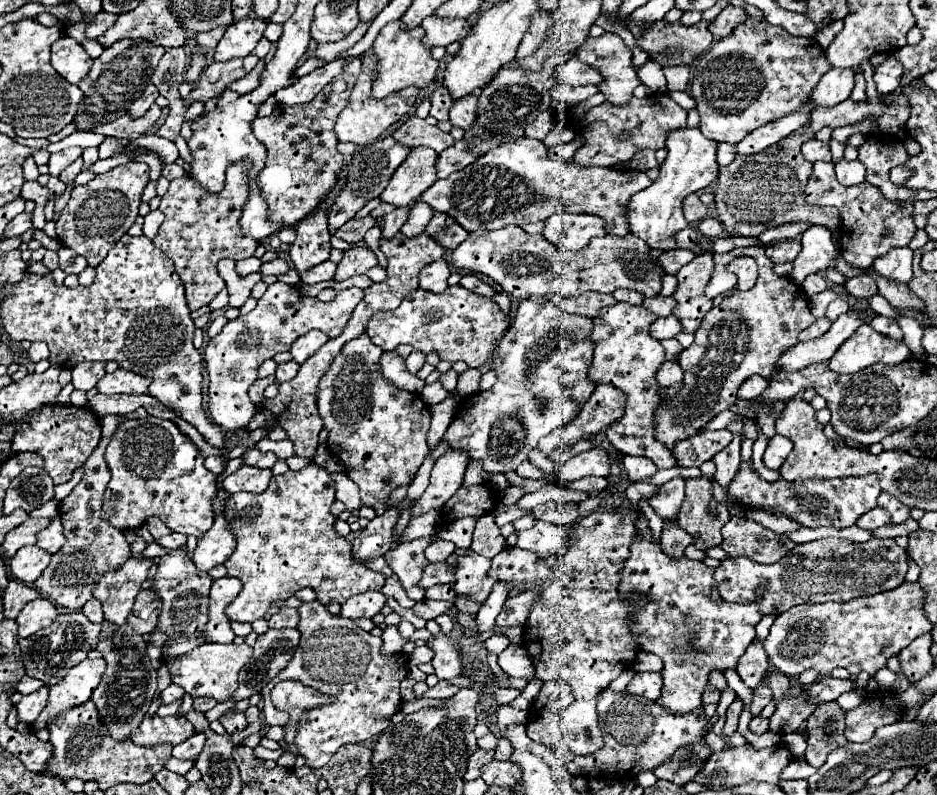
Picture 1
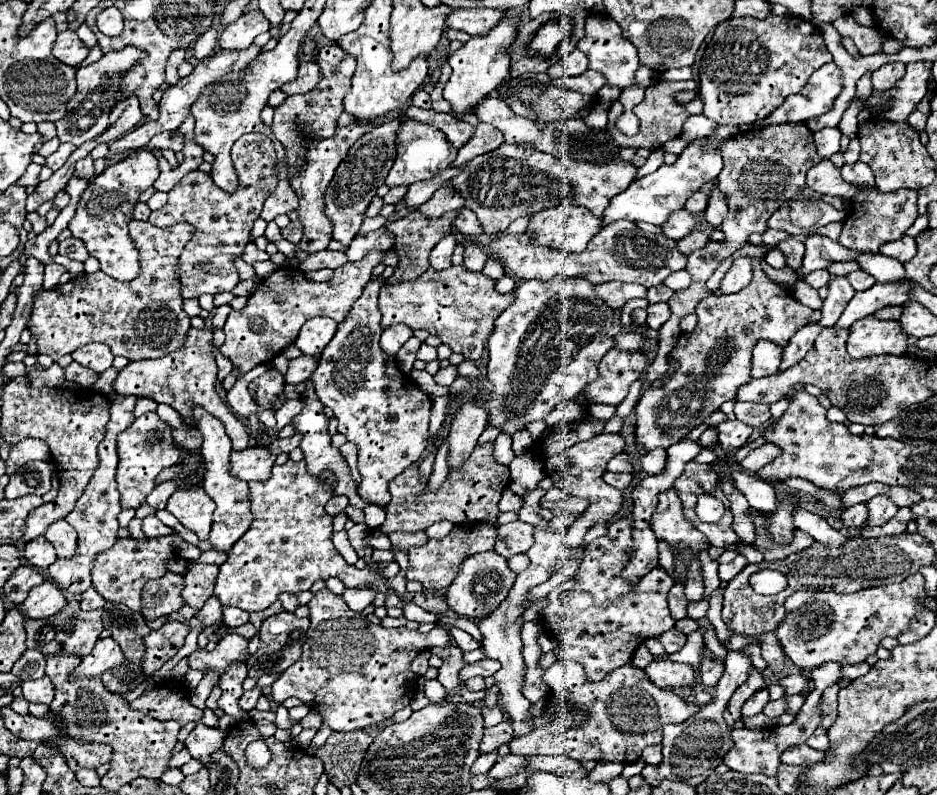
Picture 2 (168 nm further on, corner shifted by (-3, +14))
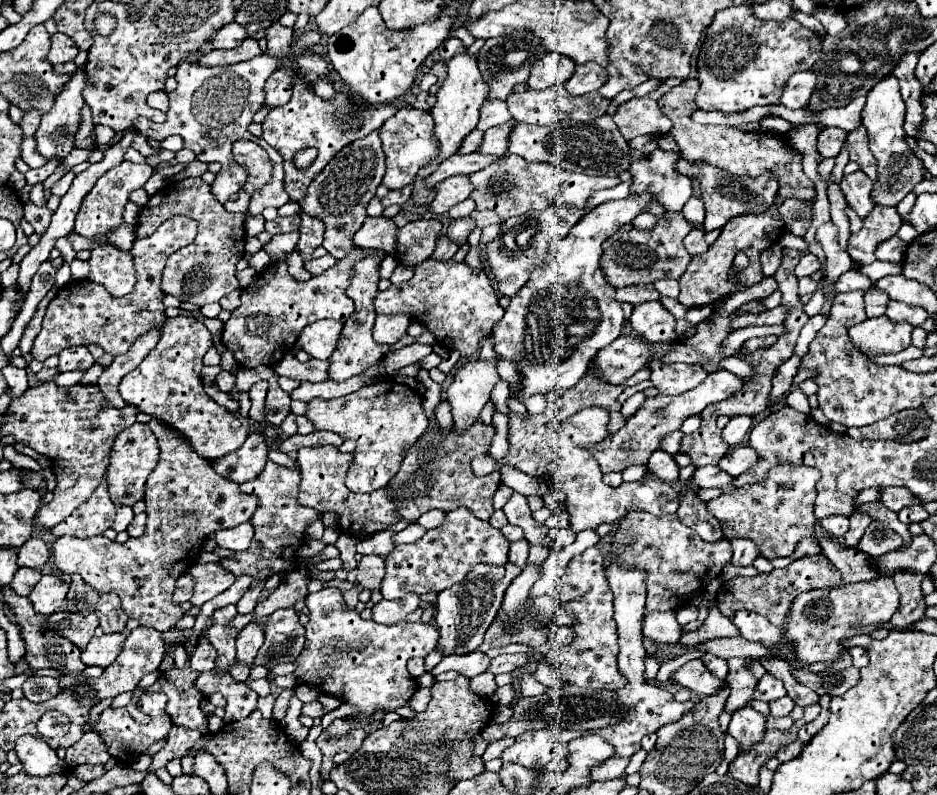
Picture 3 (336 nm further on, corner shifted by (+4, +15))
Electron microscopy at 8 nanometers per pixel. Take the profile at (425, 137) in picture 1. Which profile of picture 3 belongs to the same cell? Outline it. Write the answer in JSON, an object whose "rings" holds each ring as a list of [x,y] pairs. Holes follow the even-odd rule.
{"rings":[[[472,130],[464,140],[462,140],[462,146],[460,146],[460,154],[470,154],[470,152],[476,152],[476,148],[478,148],[478,144],[480,144],[480,140],[482,140],[482,132],[480,130]]]}

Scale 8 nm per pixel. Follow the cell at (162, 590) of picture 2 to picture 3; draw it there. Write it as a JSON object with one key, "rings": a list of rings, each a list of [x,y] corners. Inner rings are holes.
{"rings":[[[182,574],[176,580],[176,588],[174,588],[174,594],[172,594],[172,602],[176,602],[176,604],[186,602],[190,598],[190,592],[192,592],[192,580],[190,580],[188,574]]]}

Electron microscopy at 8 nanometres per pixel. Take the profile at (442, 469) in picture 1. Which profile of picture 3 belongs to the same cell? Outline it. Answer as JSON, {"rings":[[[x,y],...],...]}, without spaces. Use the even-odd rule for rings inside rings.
{"rings":[[[474,360],[458,368],[454,374],[454,380],[446,390],[446,400],[452,406],[454,416],[454,432],[466,432],[490,400],[490,392],[500,378],[496,362],[498,360]]]}

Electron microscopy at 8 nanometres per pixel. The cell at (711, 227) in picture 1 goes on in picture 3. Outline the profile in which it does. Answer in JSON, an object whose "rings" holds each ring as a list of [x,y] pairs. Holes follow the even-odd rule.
{"rings":[[[700,164],[692,168],[692,176],[700,180],[700,192],[702,192],[702,200],[706,204],[706,218],[702,228],[708,230],[716,230],[722,228],[722,224],[726,224],[726,220],[738,216],[738,214],[758,214],[758,212],[766,212],[768,206],[774,202],[776,190],[778,190],[778,180],[770,174],[766,176],[758,176],[758,178],[750,178],[750,176],[734,176],[730,172],[724,172],[720,168],[708,166],[708,164]]]}

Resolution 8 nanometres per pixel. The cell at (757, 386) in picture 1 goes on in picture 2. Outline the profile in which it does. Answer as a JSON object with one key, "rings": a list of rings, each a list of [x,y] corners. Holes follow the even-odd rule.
{"rings":[[[757,341],[753,347],[753,377],[769,377],[777,373],[777,367],[781,363],[783,347],[775,345],[773,341]]]}

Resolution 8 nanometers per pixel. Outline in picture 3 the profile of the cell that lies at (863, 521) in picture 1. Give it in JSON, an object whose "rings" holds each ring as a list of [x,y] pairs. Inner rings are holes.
{"rings":[[[840,514],[826,516],[826,518],[822,518],[820,522],[822,522],[824,530],[826,530],[830,536],[834,536],[834,538],[842,538],[842,536],[848,532],[848,524],[850,524],[848,516],[840,516]]]}

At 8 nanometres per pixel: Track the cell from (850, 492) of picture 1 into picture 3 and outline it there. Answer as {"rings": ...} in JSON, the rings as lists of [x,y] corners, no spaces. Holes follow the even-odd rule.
{"rings":[[[886,486],[886,488],[880,488],[880,498],[878,498],[888,510],[902,510],[904,506],[912,506],[912,504],[918,504],[920,500],[906,488],[900,488],[900,486]]]}

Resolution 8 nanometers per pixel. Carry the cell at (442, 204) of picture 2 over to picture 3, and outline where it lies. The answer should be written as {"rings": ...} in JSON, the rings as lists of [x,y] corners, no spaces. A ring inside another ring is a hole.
{"rings":[[[450,176],[434,186],[434,200],[428,204],[428,210],[432,214],[444,214],[454,204],[466,200],[472,190],[468,176]]]}

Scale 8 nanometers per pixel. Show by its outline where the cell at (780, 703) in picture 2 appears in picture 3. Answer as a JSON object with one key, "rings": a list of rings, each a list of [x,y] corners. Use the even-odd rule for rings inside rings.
{"rings":[[[784,696],[784,698],[778,698],[774,702],[770,702],[770,716],[788,716],[794,708],[794,702]]]}

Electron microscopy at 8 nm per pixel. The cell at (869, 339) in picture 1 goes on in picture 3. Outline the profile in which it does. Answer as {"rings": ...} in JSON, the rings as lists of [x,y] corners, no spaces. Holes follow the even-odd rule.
{"rings":[[[888,316],[868,318],[848,330],[850,342],[866,356],[880,354],[896,354],[910,344],[912,326],[910,324],[894,324]]]}

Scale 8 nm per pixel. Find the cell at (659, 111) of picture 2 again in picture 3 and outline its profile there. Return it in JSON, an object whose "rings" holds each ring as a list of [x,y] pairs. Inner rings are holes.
{"rings":[[[666,80],[664,86],[648,96],[632,98],[630,102],[618,106],[612,120],[616,122],[624,140],[632,140],[636,136],[664,136],[672,130],[672,120],[660,112],[656,102],[674,84],[678,84],[678,80]]]}

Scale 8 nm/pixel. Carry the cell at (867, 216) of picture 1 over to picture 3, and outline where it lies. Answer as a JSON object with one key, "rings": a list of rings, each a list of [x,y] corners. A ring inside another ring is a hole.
{"rings":[[[880,204],[864,218],[864,226],[860,232],[850,234],[846,252],[854,262],[872,264],[876,260],[874,250],[880,242],[892,238],[902,224],[902,218],[896,208],[882,208]]]}

